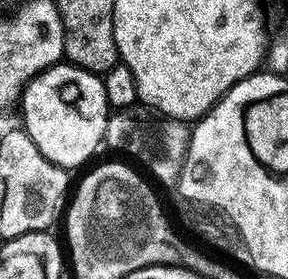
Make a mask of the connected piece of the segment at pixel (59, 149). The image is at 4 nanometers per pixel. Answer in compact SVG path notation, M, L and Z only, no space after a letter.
M61 61L34 76L24 86L18 106L24 114L22 130L54 165L80 167L104 143L110 108L101 76Z

